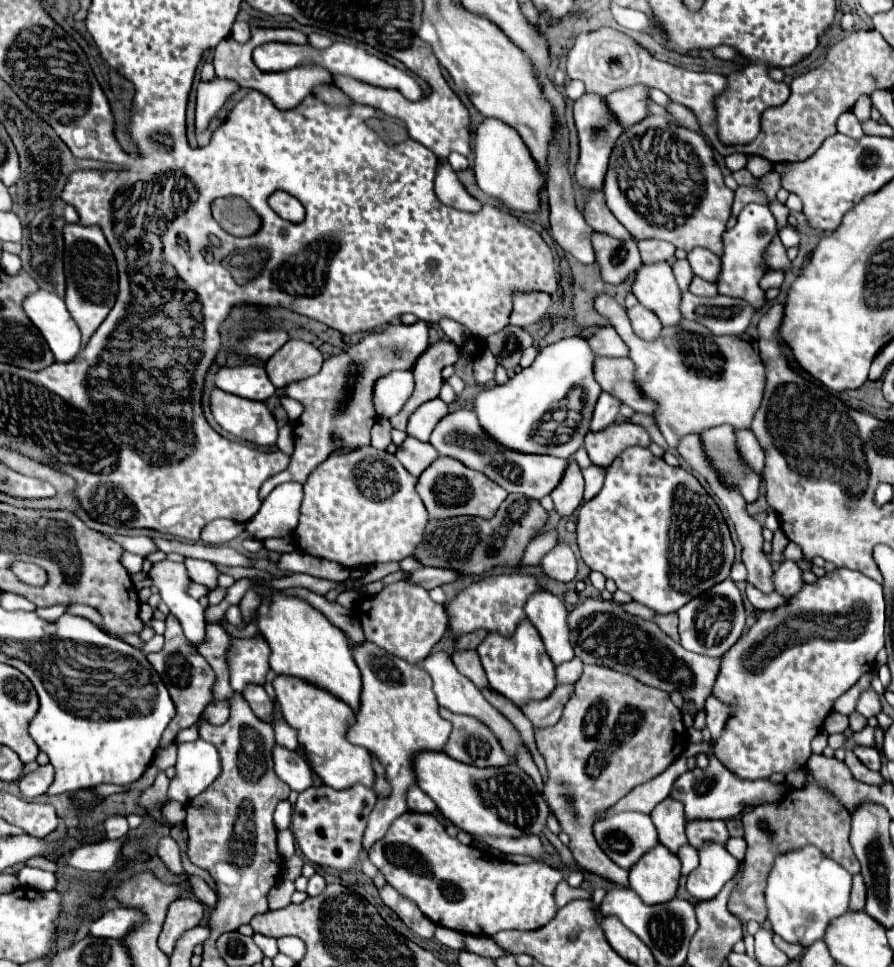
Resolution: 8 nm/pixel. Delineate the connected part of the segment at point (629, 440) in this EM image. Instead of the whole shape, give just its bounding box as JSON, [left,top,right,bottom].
[584,421,650,467]

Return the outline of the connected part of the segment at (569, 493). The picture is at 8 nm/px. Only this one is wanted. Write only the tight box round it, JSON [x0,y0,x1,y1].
[550,459,584,517]

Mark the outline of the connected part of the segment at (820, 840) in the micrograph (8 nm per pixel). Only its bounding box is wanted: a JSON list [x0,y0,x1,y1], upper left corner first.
[728,767,860,923]

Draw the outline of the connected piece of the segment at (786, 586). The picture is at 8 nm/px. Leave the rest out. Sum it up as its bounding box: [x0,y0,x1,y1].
[774,561,804,597]

